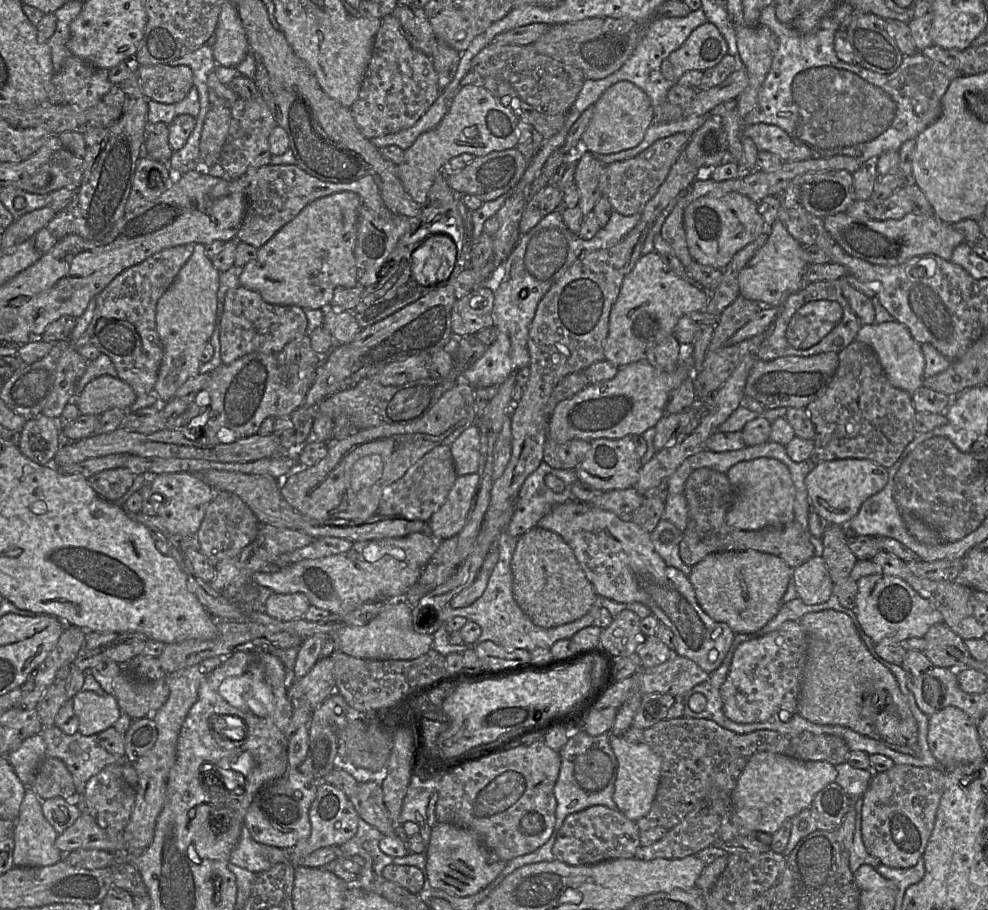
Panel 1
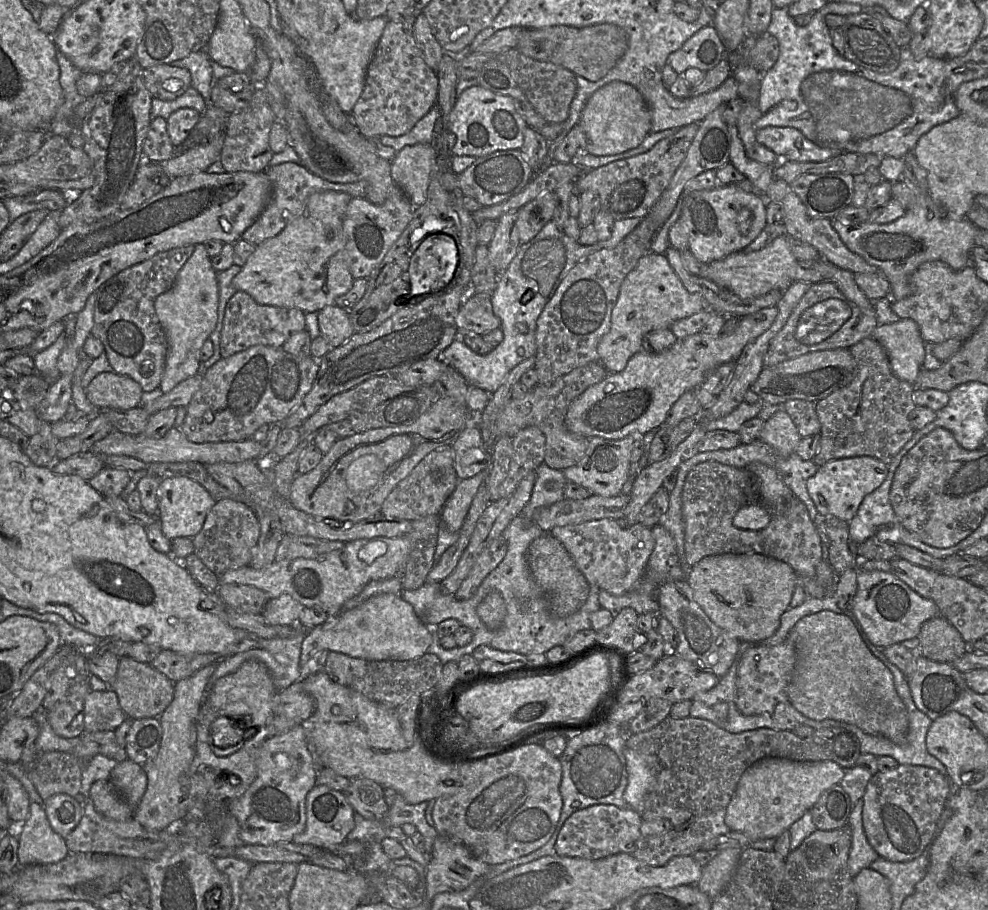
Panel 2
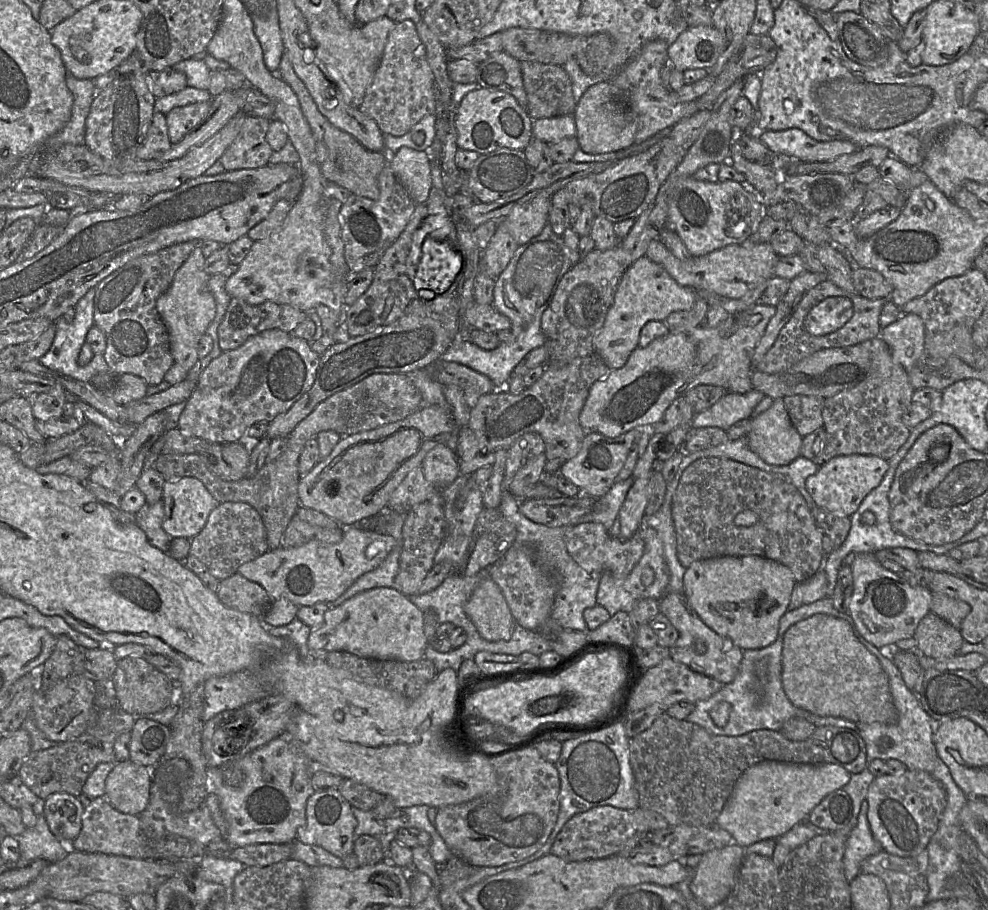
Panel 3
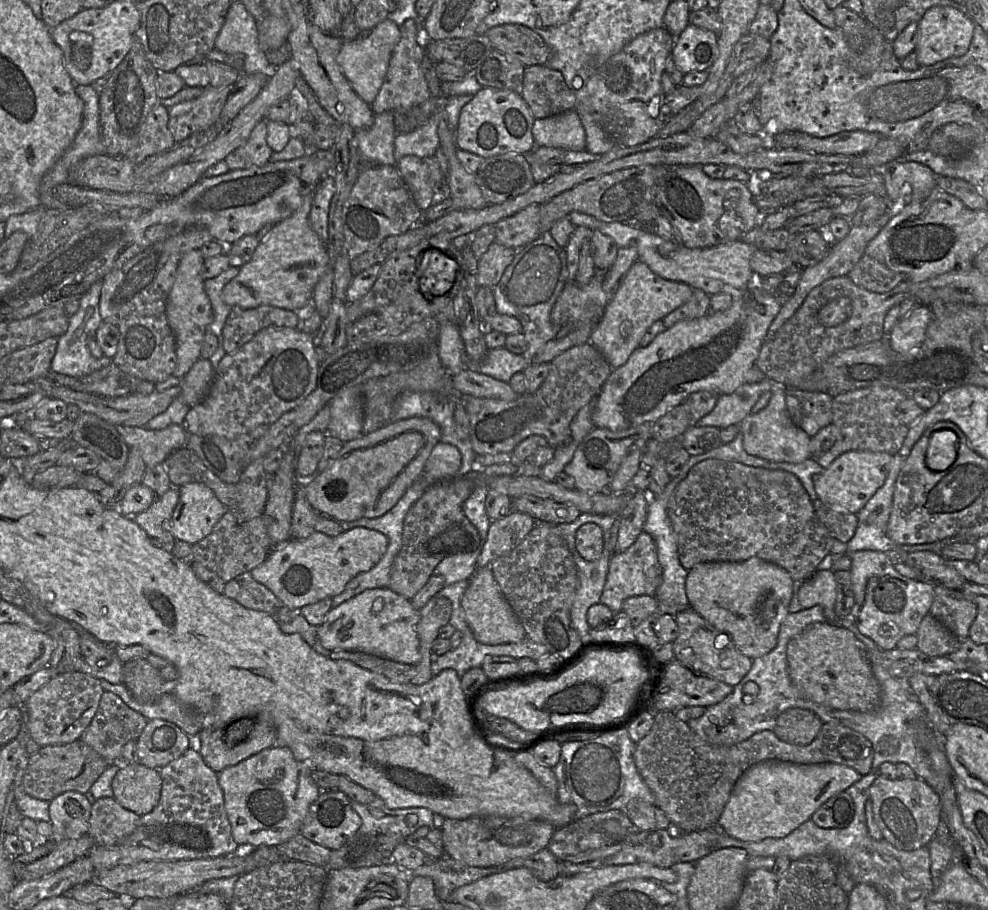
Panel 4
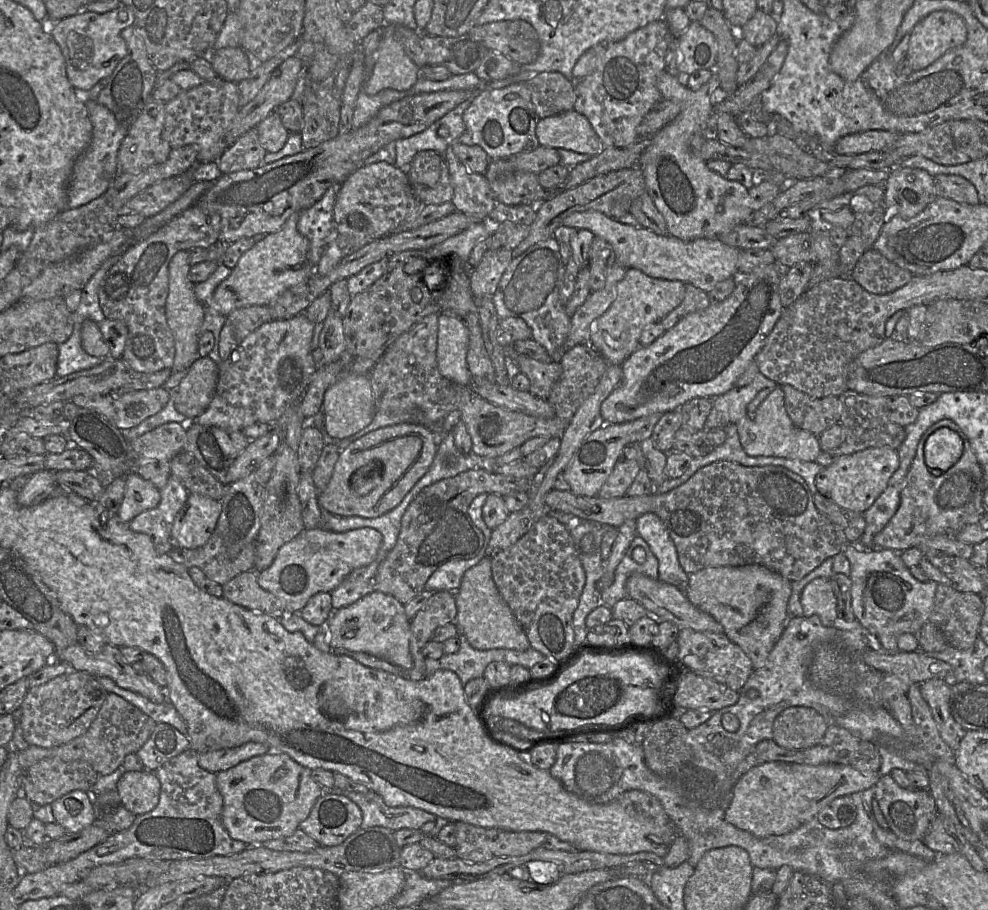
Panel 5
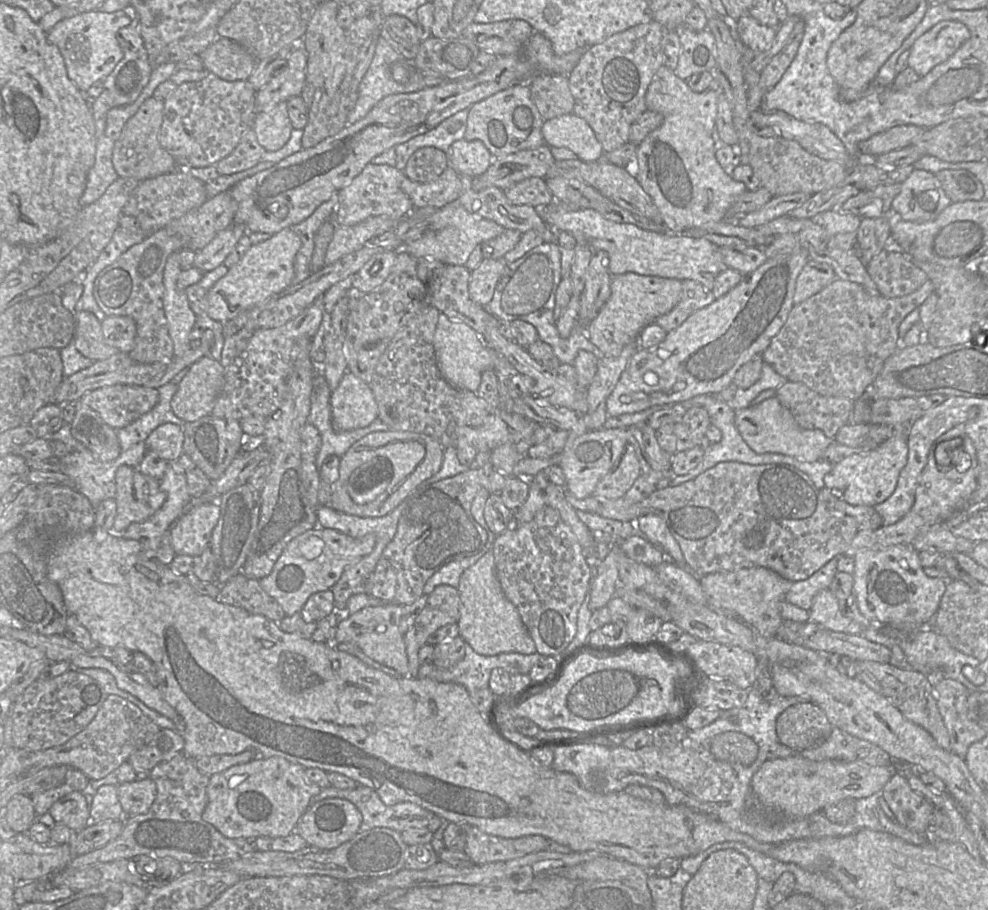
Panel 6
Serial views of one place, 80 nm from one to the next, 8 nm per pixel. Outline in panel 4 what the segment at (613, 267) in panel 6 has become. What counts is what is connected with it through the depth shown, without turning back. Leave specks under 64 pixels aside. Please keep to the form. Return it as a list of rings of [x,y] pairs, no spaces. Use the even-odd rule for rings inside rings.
[[[571,212],[567,217],[576,226],[599,230],[611,237],[619,248],[634,247],[639,261],[644,262],[658,276],[689,285],[712,296],[720,292],[734,293],[748,288],[755,275],[750,267],[750,259],[758,250],[755,246],[740,240],[706,248],[690,249],[683,244],[667,241],[637,224],[604,222],[581,212]]]

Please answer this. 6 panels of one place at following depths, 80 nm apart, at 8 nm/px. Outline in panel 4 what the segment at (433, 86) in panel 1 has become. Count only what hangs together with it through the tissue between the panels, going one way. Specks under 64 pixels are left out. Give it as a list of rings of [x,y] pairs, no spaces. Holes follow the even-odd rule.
[[[407,19],[399,28],[401,38],[392,52],[388,70],[379,93],[370,104],[371,110],[375,115],[385,111],[407,111],[431,97],[421,66],[424,47],[418,43],[418,30],[415,21]]]

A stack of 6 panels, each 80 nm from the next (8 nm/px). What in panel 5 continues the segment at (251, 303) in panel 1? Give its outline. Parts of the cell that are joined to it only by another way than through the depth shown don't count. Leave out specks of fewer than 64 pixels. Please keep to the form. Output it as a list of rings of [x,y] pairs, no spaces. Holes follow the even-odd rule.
[[[249,306],[227,315],[219,340],[221,362],[229,358],[250,333],[272,320],[268,306]]]

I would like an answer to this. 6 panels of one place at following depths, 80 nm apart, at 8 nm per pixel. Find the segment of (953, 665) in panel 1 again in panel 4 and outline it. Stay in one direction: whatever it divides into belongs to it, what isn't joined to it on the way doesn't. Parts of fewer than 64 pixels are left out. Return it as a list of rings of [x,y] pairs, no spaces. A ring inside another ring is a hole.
[[[930,613],[922,619],[915,635],[916,648],[929,656],[947,656],[963,641]]]

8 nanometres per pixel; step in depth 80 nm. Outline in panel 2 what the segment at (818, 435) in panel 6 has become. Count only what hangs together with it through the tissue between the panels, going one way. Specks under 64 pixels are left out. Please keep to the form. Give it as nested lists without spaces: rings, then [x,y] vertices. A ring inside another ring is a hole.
[[[780,409],[765,421],[759,439],[770,445],[782,457],[795,452],[800,439],[796,426],[789,414]]]

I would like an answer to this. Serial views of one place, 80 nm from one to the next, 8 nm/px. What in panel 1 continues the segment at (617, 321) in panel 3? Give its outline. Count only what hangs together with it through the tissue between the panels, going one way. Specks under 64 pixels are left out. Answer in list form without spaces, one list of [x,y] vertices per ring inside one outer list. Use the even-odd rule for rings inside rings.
[[[657,252],[642,255],[633,269],[624,277],[617,300],[610,311],[608,336],[603,345],[605,359],[619,368],[645,359],[648,350],[673,335],[674,328],[681,317],[702,311],[709,298],[710,293],[700,285],[690,284],[677,276]]]

